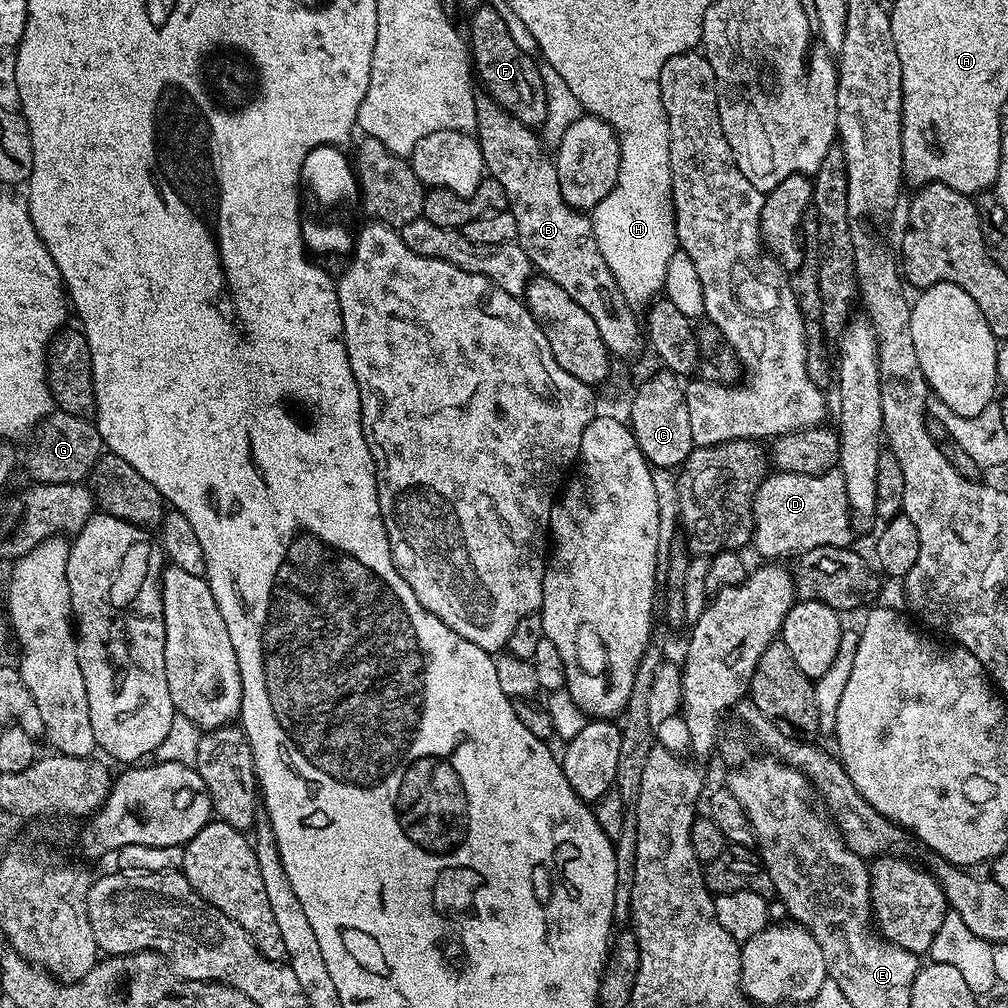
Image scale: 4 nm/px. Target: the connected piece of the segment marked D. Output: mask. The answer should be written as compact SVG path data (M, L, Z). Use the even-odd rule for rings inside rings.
M829 470L817 476L795 476L789 472L766 475L753 498L752 516L751 543L764 558L791 557L822 546L847 548L854 539L852 519L848 517L846 486L838 470Z

